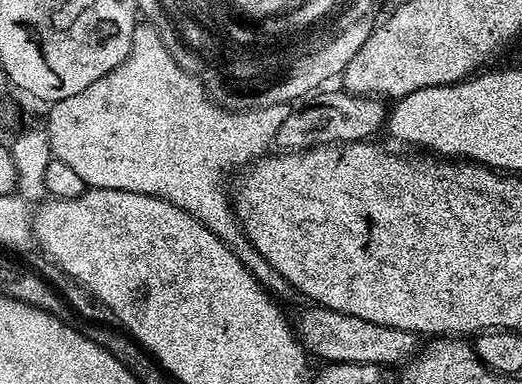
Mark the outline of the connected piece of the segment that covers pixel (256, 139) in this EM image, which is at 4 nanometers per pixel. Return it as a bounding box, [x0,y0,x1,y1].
[45,23,295,300]

